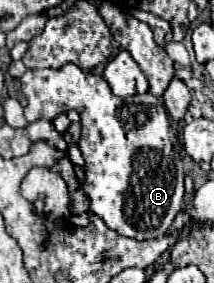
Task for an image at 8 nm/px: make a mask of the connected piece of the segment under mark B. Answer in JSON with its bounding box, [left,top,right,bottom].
[22,64,184,240]

